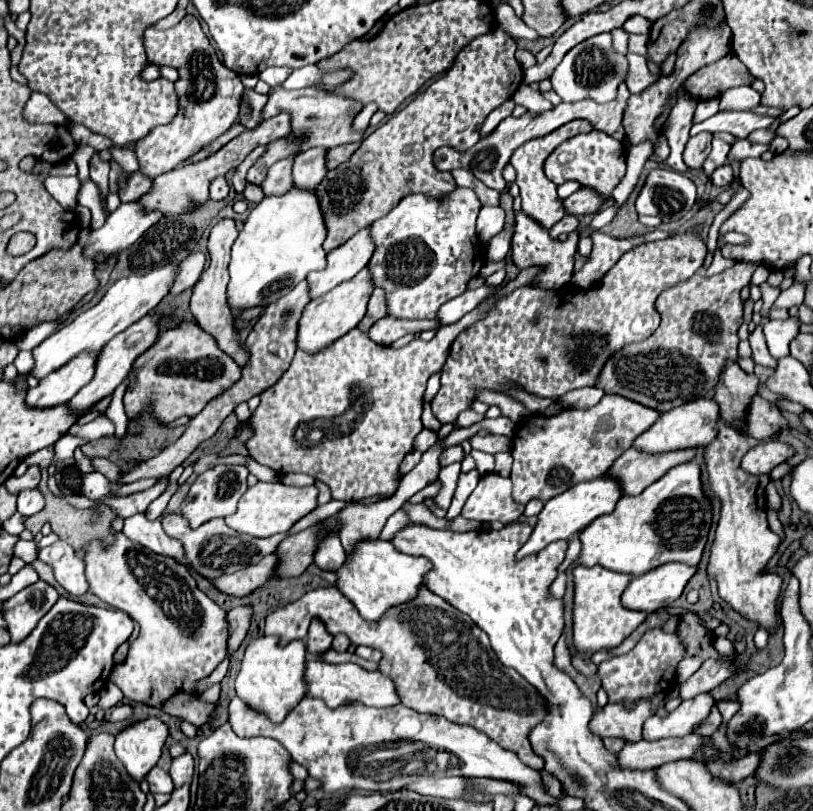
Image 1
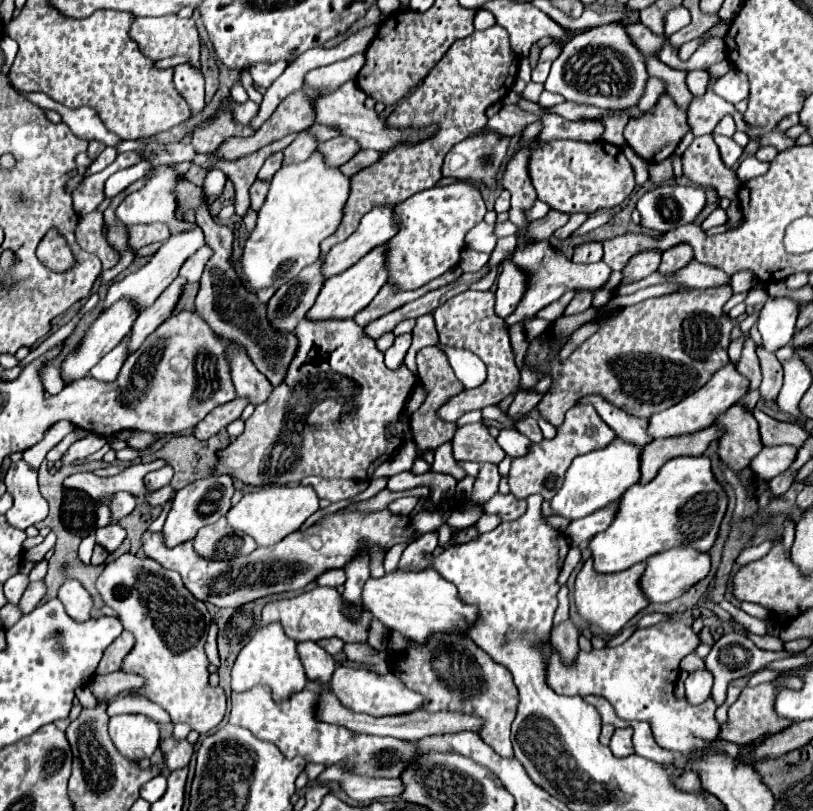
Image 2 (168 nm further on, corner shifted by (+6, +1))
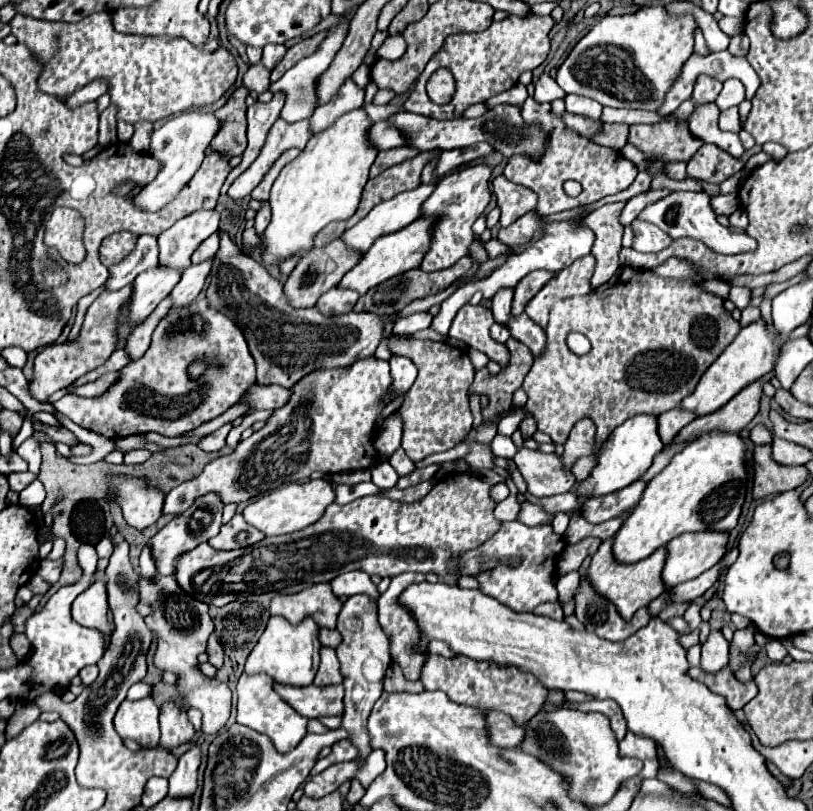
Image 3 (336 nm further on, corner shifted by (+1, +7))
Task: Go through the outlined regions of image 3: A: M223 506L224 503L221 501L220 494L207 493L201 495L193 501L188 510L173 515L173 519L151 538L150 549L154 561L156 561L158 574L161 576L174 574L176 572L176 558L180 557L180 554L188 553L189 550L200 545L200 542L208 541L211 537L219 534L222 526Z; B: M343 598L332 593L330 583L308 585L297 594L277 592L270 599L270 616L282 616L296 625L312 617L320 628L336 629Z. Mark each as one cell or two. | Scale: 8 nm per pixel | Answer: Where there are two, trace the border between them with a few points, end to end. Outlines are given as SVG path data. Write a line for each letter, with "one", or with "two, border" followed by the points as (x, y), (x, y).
A: one
B: one

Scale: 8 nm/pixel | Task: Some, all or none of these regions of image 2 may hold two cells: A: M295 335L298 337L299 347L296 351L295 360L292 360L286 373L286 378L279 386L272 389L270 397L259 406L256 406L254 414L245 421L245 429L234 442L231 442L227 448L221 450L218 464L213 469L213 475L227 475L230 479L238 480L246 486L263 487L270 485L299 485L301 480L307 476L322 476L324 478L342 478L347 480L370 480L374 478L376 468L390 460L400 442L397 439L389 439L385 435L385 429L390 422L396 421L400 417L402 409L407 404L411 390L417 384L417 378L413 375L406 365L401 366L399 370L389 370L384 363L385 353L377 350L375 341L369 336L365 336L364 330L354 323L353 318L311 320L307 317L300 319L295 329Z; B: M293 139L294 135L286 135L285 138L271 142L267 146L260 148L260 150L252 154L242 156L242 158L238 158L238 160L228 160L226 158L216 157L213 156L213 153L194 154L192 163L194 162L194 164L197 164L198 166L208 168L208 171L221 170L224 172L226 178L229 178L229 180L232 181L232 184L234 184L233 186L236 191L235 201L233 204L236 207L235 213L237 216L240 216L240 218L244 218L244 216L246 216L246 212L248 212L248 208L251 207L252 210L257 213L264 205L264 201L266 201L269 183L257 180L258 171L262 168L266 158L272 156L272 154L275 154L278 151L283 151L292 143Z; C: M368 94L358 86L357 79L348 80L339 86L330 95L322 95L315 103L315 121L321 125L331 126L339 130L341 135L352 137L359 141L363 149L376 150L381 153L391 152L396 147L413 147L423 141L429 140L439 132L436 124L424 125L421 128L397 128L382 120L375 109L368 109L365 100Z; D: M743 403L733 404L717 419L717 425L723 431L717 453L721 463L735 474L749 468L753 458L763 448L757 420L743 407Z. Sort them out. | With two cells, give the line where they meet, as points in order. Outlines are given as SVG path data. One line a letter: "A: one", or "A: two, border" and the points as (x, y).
A: one
B: two, border (256, 179), (248, 191), (251, 206)
C: one
D: one

